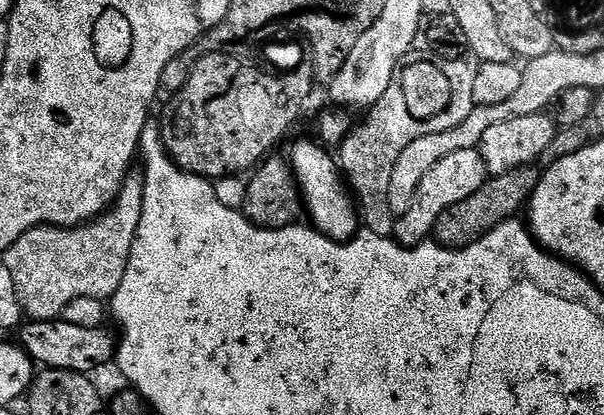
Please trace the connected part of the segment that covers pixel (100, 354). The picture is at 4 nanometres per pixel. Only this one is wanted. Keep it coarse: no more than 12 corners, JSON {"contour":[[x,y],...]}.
{"contour":[[33,320],[19,346],[47,370],[93,374],[117,356],[108,327]]}

